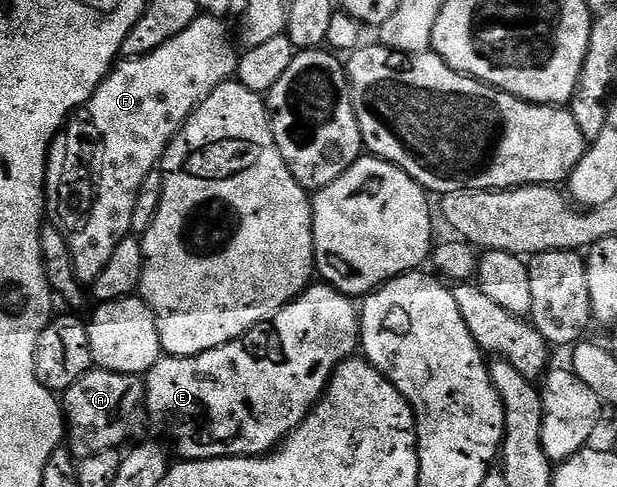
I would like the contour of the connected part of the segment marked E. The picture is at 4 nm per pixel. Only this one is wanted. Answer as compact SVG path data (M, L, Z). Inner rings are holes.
M328 284L310 285L308 289L297 295L292 302L288 302L286 306L271 319L271 327L273 326L273 342L277 345L277 354L273 354L270 358L256 358L251 351L244 345L244 341L228 342L219 348L211 348L202 354L196 354L190 358L171 358L162 356L151 369L148 374L144 375L145 379L145 397L153 400L157 398L157 410L161 413L161 418L165 422L173 422L173 442L177 445L178 459L187 462L198 462L199 460L211 460L212 458L259 458L274 448L281 445L293 431L299 428L299 424L313 411L314 406L321 401L321 395L325 392L325 387L329 384L329 378L333 375L333 370L340 362L344 362L346 358L352 358L358 353L359 343L361 341L361 316L359 306L350 295L341 293L334 286Z

